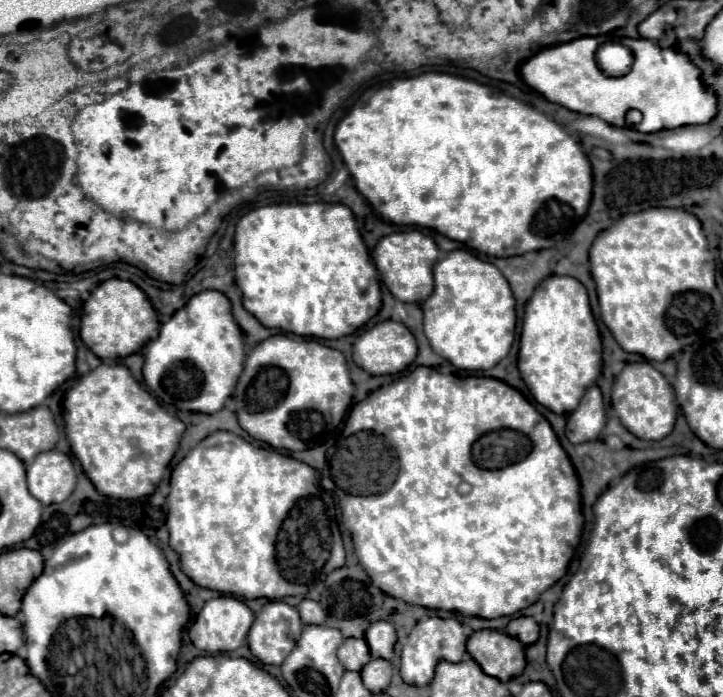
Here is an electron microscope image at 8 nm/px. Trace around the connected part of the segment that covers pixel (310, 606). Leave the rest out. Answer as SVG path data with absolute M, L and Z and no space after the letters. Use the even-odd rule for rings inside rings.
M307 598L297 606L297 610L299 610L299 614L301 614L303 624L323 624L323 622L325 622L325 616L327 616L319 602L307 600Z

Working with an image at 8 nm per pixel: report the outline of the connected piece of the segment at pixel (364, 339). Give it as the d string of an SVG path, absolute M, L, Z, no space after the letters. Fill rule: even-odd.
M395 320L377 322L369 330L361 332L353 342L353 362L373 376L403 372L415 360L415 356L417 356L415 336L407 330L407 326Z

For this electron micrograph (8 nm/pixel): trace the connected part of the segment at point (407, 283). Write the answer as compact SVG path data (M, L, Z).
M419 230L393 232L389 236L383 236L373 250L373 262L383 284L401 302L423 302L433 292L433 266L437 258L439 248L435 240Z

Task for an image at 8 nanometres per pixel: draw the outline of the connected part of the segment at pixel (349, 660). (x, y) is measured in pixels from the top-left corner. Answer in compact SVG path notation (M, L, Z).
M347 638L339 648L337 656L347 670L357 670L357 672L371 660L369 646L365 644L363 638Z

